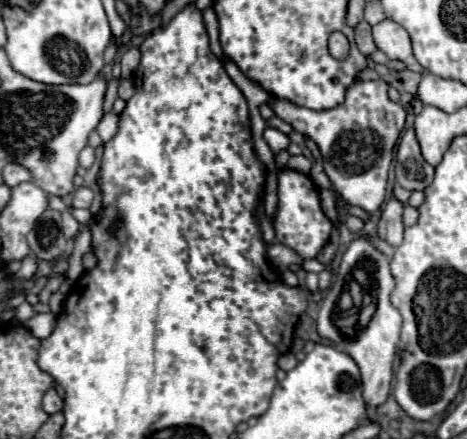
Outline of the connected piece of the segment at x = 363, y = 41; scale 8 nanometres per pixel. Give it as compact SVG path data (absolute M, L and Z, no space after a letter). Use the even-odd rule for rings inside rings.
M360 22L356 28L354 28L354 34L356 34L356 46L362 54L370 56L374 50L376 50L376 44L372 40L372 28L368 22Z

